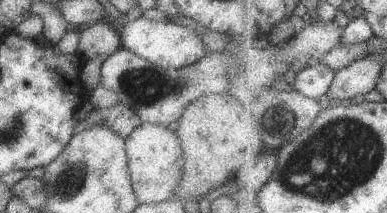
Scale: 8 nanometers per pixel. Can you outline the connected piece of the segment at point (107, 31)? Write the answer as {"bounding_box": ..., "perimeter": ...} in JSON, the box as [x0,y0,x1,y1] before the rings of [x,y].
{"bounding_box":[77,20,123,62],"perimeter":[[[106,20],[93,23],[93,26],[80,33],[77,54],[82,62],[97,56],[109,56],[123,48],[119,31],[115,25]]]}

